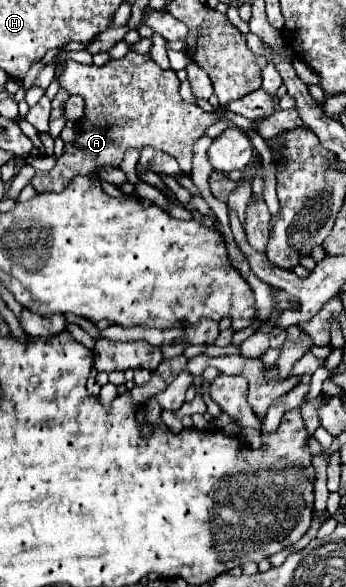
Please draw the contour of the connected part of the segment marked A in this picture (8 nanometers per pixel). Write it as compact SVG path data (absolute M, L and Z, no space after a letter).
M130 51L122 59L112 59L110 63L96 67L96 65L82 65L74 61L66 61L62 73L58 75L62 89L70 95L80 95L84 99L84 117L76 123L76 139L66 143L64 155L56 161L52 171L38 171L30 185L38 193L46 191L62 191L76 175L94 175L106 165L120 167L122 157L128 149L140 151L142 147L154 147L166 151L168 155L176 157L180 169L190 175L192 169L192 145L200 139L212 123L218 119L234 121L242 131L256 129L264 139L276 137L294 127L304 127L302 119L296 109L292 111L276 111L262 121L248 121L242 115L226 113L204 113L198 105L186 103L180 97L180 81L172 69L164 71L158 63L150 57L150 53Z

